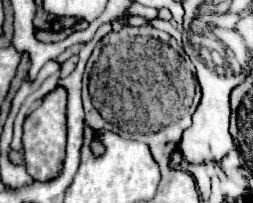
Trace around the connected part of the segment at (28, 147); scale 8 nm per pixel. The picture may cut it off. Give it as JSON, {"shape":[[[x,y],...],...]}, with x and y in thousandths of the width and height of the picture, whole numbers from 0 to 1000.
{"shape":[[[217,429],[146,527],[91,616],[91,764],[99,764],[99,823],[107,852],[138,892],[194,892],[217,882],[241,842],[241,803],[257,793],[257,695],[265,695],[265,635],[257,635],[257,507],[265,507],[265,448],[249,429]]]}

